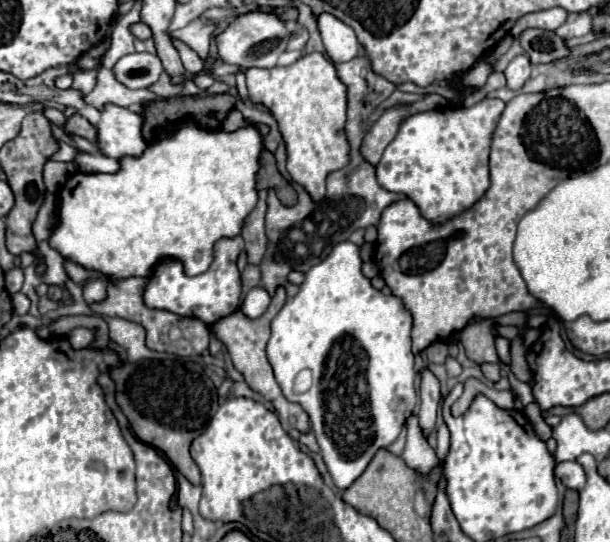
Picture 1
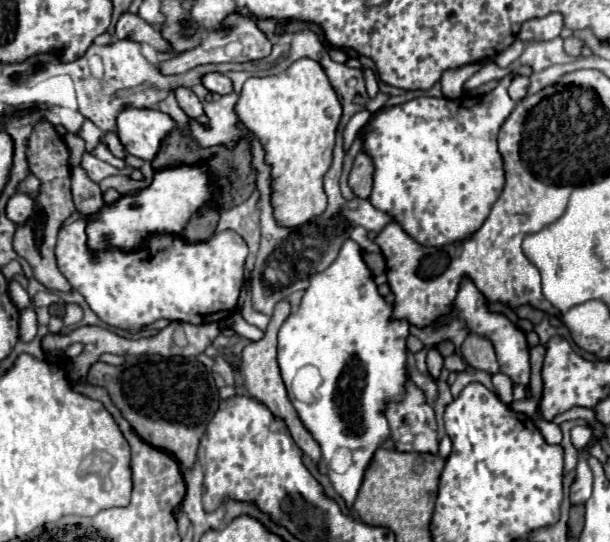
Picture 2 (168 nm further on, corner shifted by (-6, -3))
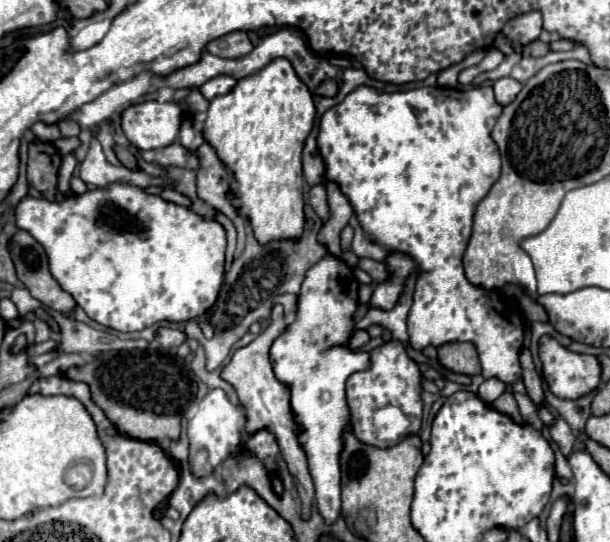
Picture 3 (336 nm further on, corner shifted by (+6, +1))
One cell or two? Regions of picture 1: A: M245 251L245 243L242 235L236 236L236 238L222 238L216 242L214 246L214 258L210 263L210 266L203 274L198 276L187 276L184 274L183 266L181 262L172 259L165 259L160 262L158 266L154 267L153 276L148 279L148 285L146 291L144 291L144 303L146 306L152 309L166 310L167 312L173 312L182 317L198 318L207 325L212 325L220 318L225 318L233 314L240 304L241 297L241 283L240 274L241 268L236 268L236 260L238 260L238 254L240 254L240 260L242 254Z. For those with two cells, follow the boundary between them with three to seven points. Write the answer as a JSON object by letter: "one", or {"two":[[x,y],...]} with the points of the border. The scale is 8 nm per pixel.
{"A":"one"}

